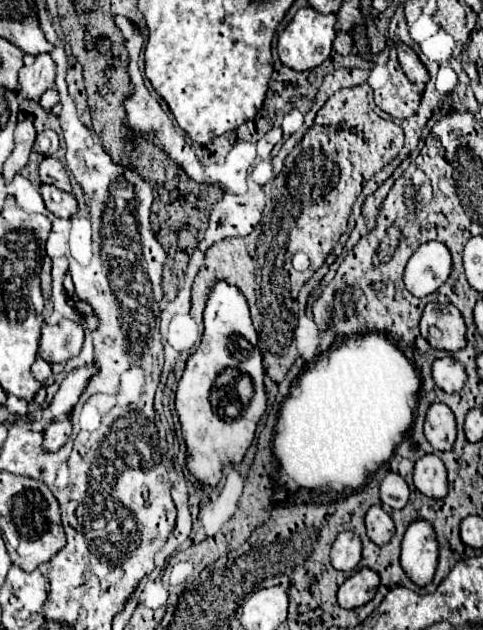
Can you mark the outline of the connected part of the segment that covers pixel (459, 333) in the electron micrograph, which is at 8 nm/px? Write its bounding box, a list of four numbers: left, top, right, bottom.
[420,303,466,351]

